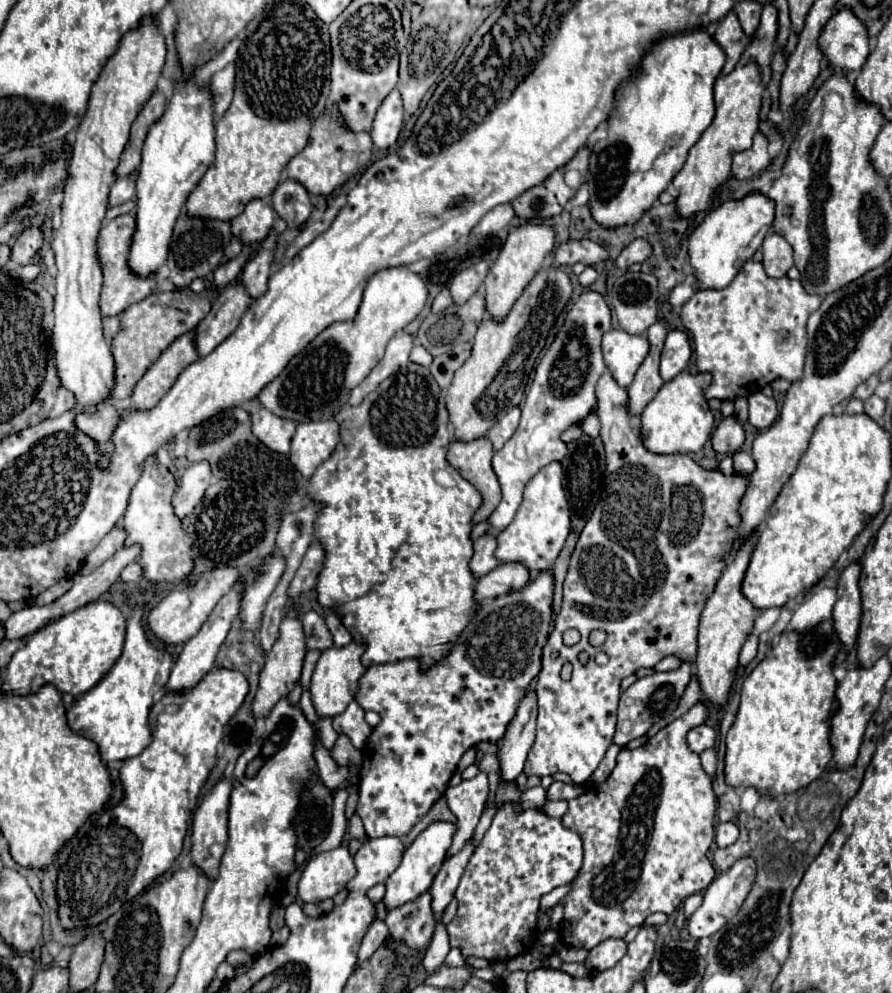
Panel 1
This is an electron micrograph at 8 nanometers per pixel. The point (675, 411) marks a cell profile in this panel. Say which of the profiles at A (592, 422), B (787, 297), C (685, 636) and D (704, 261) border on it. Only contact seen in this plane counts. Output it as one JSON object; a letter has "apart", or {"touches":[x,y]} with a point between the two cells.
{"A":"apart","B":{"touches":[707,384]},"C":{"touches":[654,452]},"D":"apart"}

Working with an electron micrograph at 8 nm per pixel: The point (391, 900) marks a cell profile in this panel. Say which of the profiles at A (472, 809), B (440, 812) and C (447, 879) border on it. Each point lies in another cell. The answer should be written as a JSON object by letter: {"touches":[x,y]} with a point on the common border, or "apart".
{"A":{"touches":[451,841]},"B":{"touches":[428,826]},"C":{"touches":[436,873]}}

